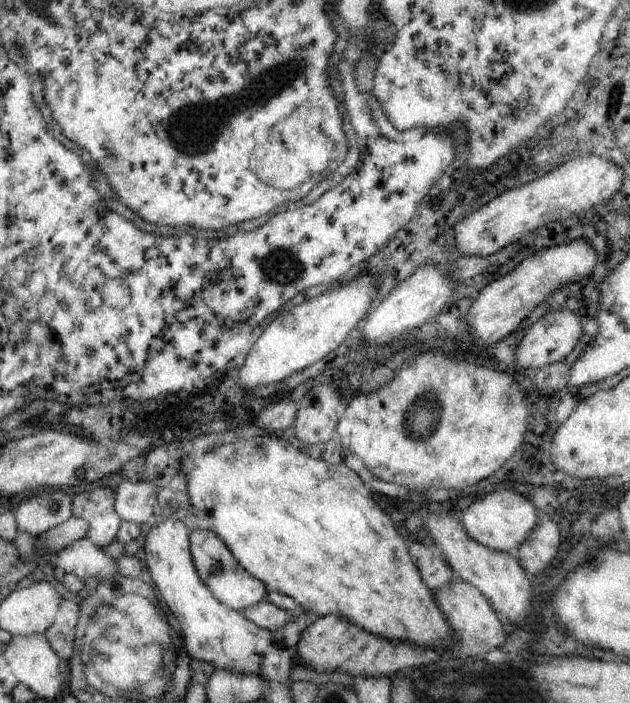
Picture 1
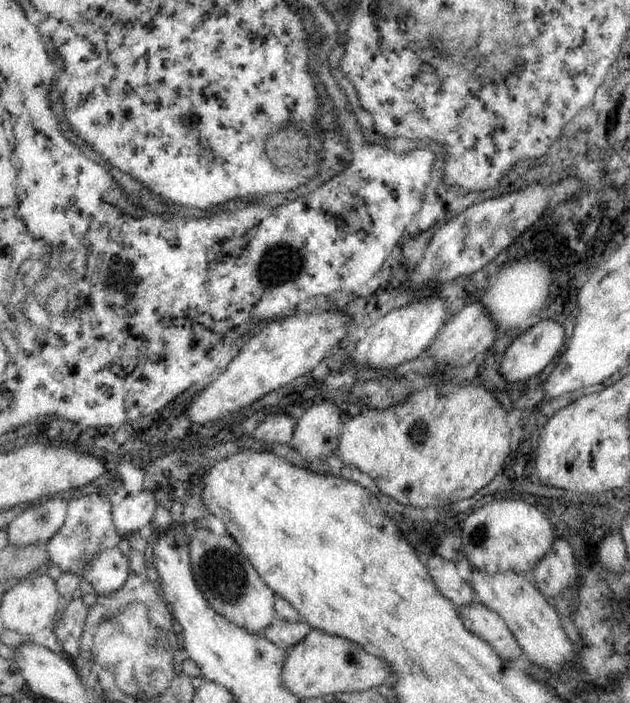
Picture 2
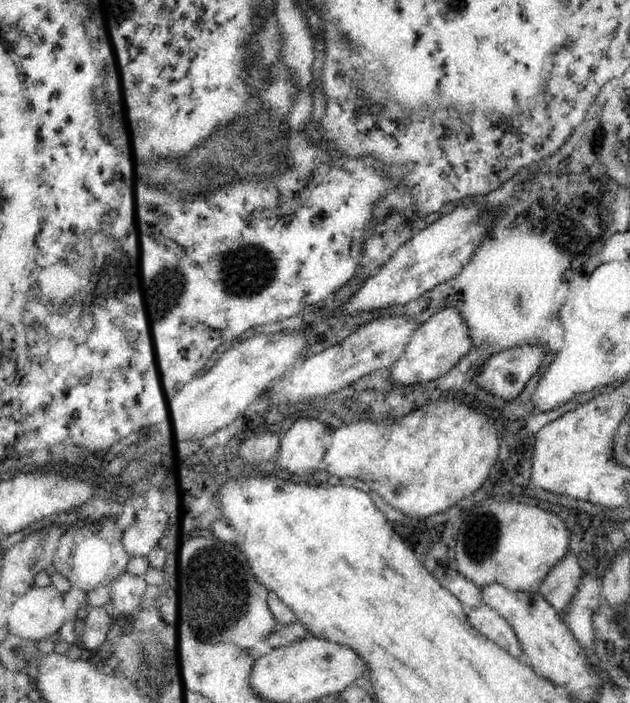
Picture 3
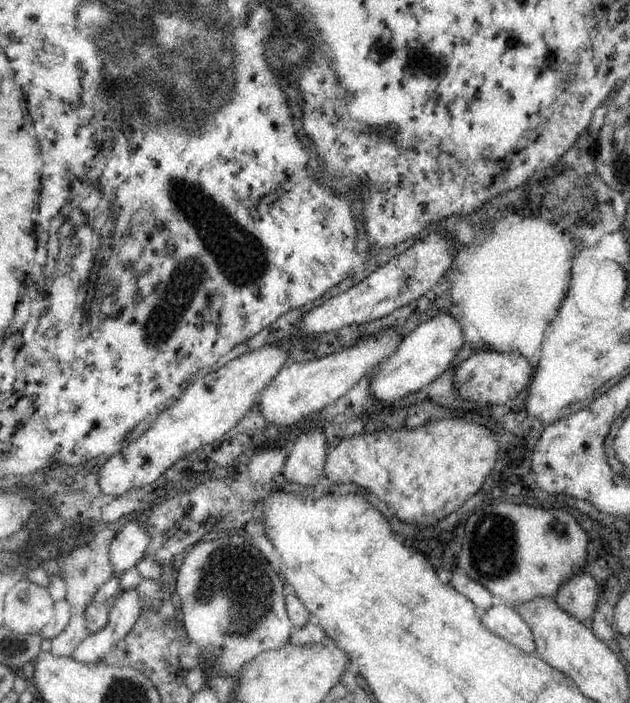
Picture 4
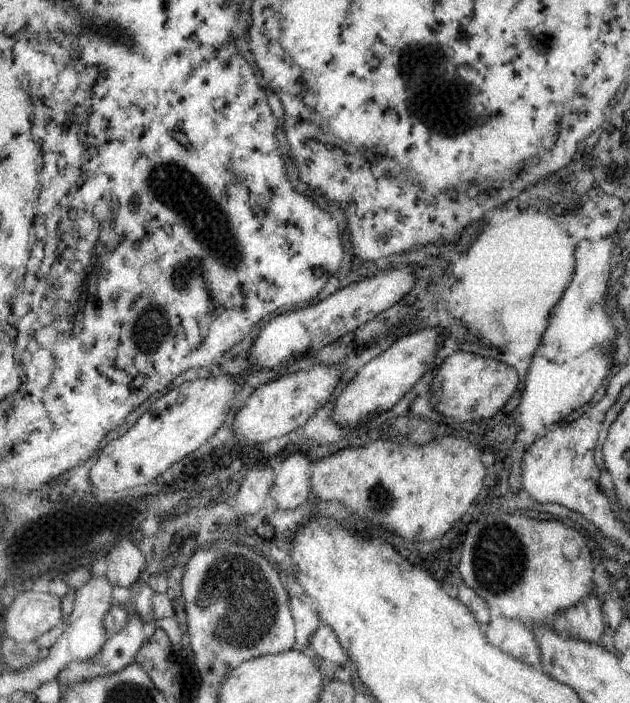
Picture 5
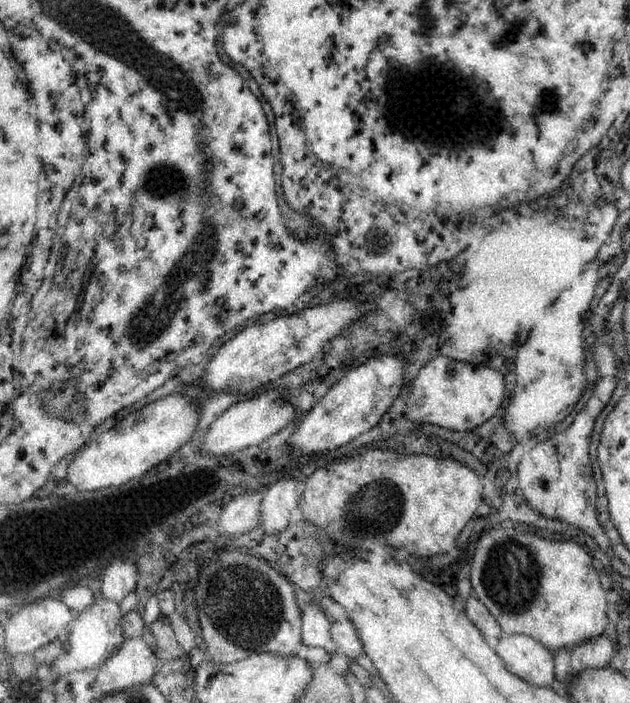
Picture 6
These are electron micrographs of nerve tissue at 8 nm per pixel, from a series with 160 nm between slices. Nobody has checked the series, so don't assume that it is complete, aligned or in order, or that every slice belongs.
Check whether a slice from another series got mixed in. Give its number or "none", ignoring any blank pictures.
none

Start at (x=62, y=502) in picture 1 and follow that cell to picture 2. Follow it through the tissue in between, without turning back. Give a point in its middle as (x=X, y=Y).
(x=37, y=524)

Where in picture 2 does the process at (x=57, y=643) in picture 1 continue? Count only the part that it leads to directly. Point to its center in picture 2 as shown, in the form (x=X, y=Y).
(x=73, y=622)

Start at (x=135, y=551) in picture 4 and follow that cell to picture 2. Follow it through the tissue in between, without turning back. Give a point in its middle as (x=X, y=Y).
(x=132, y=512)

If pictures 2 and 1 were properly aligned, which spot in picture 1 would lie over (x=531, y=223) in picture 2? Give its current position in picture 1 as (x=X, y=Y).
(x=525, y=224)

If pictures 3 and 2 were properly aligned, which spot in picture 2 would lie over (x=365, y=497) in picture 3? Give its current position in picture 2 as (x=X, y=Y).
(x=372, y=501)

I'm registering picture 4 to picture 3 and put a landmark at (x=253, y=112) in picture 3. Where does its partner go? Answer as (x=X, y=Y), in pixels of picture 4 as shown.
(x=260, y=107)

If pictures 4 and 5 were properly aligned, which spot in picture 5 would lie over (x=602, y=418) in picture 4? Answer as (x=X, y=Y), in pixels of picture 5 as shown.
(x=601, y=423)

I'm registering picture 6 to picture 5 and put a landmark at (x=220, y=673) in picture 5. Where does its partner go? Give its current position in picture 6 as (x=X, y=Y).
(x=225, y=671)

